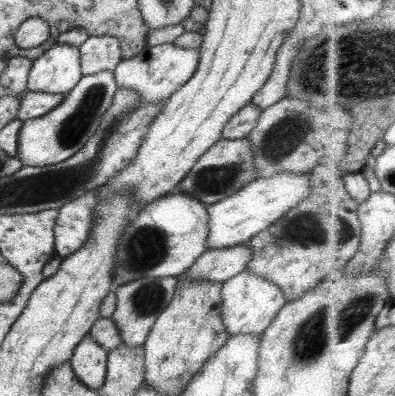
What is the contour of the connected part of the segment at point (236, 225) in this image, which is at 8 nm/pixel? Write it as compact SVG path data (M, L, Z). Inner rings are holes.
M282 171L266 178L258 177L251 180L246 187L242 187L232 196L208 205L207 248L226 248L246 244L258 232L270 227L288 210L304 201L310 193L310 186L308 174Z

